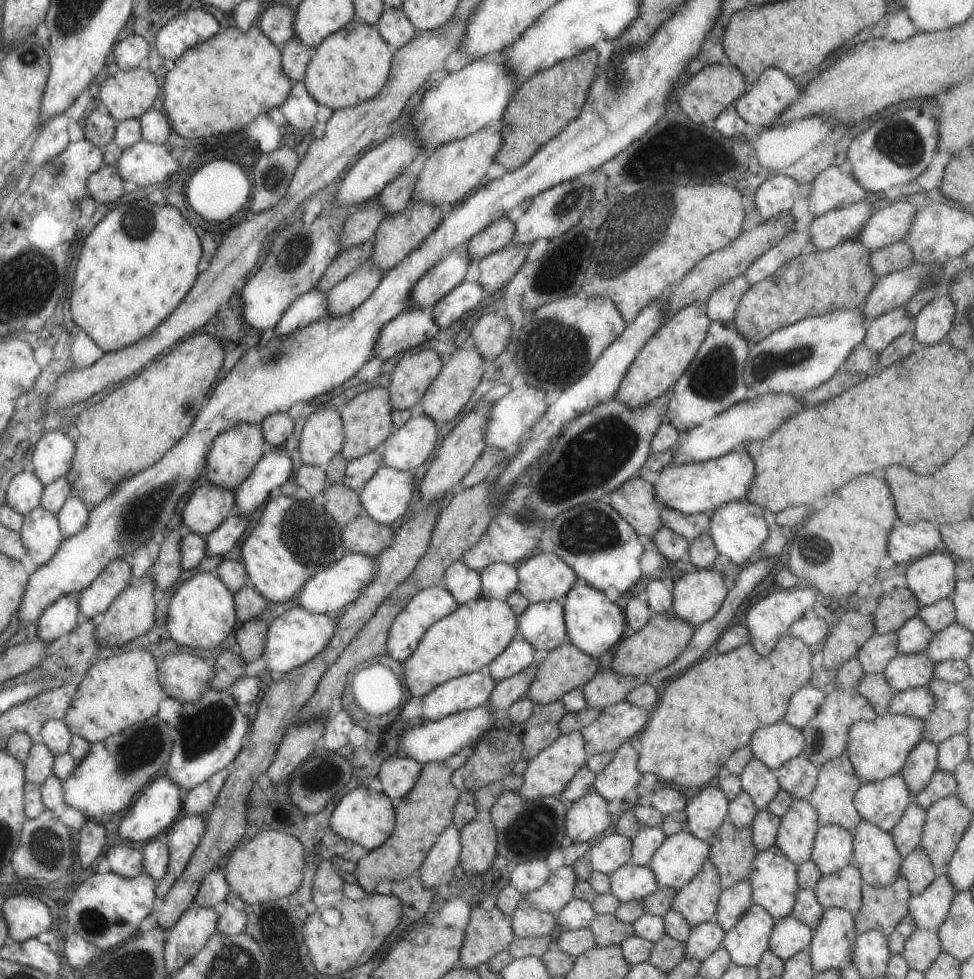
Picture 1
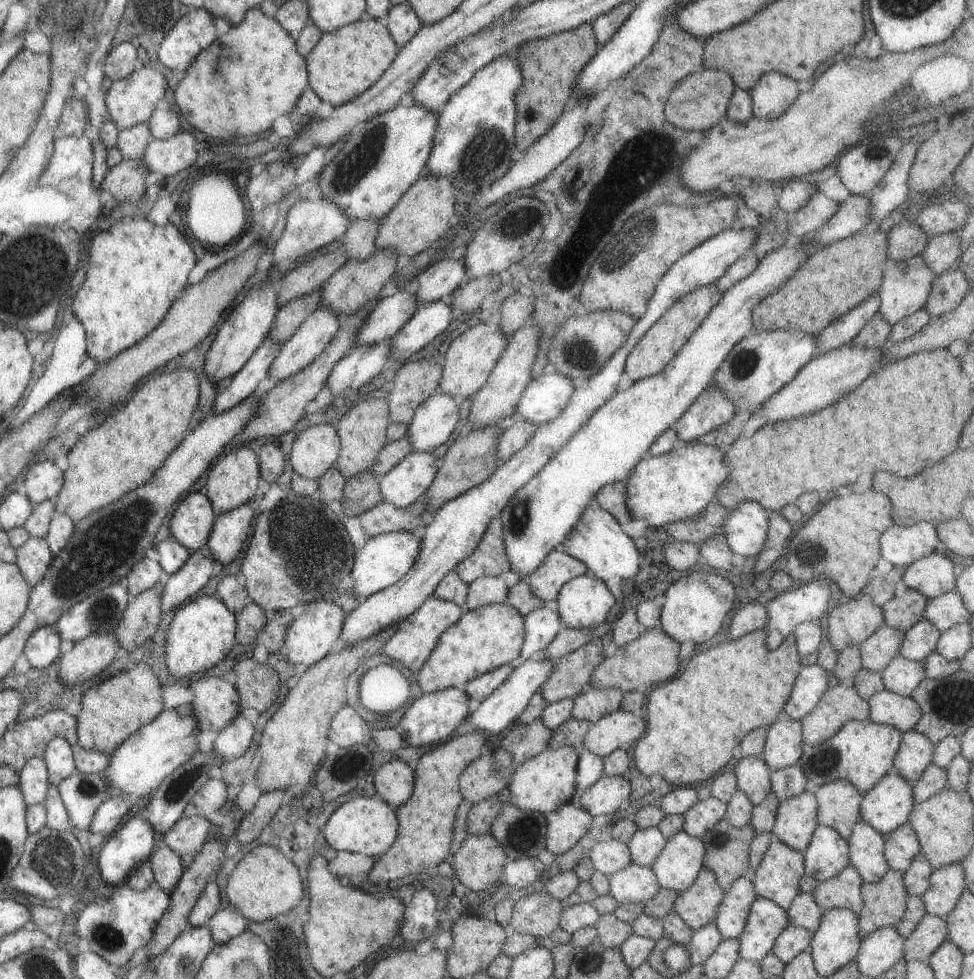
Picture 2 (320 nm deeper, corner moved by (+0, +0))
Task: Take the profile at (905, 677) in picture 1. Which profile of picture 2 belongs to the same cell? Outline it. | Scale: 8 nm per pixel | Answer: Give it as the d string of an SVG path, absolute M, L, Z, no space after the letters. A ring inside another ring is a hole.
M896 655L879 674L884 690L910 697L919 682L924 680L924 665L921 661L911 661Z

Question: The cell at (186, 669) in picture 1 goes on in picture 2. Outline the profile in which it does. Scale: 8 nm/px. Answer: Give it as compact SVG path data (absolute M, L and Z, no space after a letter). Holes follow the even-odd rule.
M201 676L189 682L189 690L193 694L189 706L198 729L219 733L233 716L237 716L239 708L235 688L223 677Z

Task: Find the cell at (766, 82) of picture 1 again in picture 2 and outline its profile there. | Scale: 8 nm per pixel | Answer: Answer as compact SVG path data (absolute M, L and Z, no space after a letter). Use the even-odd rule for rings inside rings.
M770 71L763 74L748 91L752 117L772 120L780 116L800 94L797 82Z

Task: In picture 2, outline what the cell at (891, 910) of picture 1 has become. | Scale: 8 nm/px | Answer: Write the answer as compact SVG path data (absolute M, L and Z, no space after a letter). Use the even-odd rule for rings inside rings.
M892 869L883 878L860 887L862 908L856 918L860 940L882 927L895 927L903 917L906 894L902 873Z

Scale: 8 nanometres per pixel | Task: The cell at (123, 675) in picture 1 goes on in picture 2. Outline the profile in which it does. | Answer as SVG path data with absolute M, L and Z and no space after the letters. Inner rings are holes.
M143 662L113 672L99 684L87 688L80 699L81 710L76 717L76 743L70 746L74 768L81 773L99 775L119 742L164 710L160 688L159 678Z

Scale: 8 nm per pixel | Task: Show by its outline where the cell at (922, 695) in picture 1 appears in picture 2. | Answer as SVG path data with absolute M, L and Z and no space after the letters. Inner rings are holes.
M884 689L873 694L866 702L868 721L893 726L903 733L911 731L921 718L919 706L910 697L903 697Z

